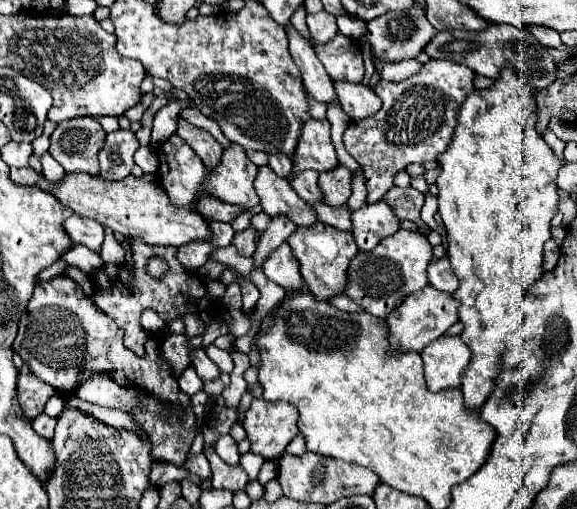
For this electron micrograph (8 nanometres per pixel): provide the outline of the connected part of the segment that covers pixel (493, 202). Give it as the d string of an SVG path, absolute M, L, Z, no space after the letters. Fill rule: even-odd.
M506 67L502 69L500 73L500 79L494 81L494 85L490 89L484 89L484 91L476 91L472 93L464 105L460 107L460 115L458 115L458 127L454 131L454 139L448 147L448 151L444 151L440 157L438 157L438 163L442 167L442 175L438 177L436 185L438 185L438 205L440 205L440 215L442 215L442 221L444 221L444 227L446 227L446 233L448 233L448 259L450 259L450 267L454 271L454 275L458 277L460 281L460 287L452 293L452 297L456 301L460 301L460 307L458 307L458 319L460 323L464 325L462 333L460 333L460 339L468 345L470 353L472 353L472 359L468 363L468 367L462 371L462 385L460 385L460 391L462 391L462 397L464 397L464 403L466 403L466 409L470 411L476 411L480 413L482 405L486 403L486 399L490 397L490 393L494 391L494 383L496 383L496 377L500 373L500 357L506 349L506 339L508 335L514 334L514 331L518 331L522 327L522 311L520 311L520 303L522 299L526 297L528 293L528 287L532 283L536 283L542 275L544 275L544 269L542 269L542 247L544 243L550 239L550 221L552 217L558 213L558 191L556 191L556 173L560 169L560 159L554 155L554 151L550 149L550 145L538 135L538 131L534 129L534 123L536 123L536 103L534 103L534 89L530 89L528 85L522 83L522 79L518 79L518 73L514 71L514 67Z

